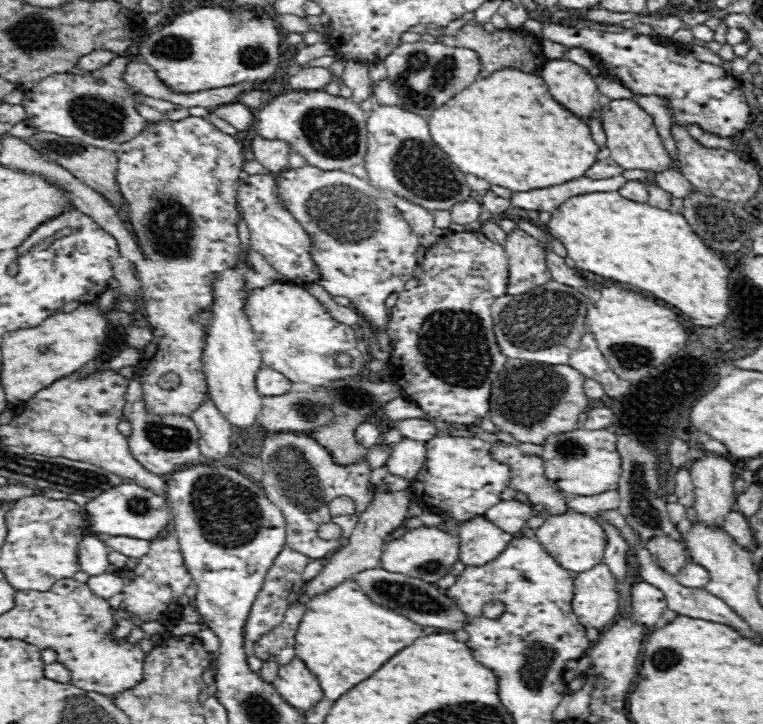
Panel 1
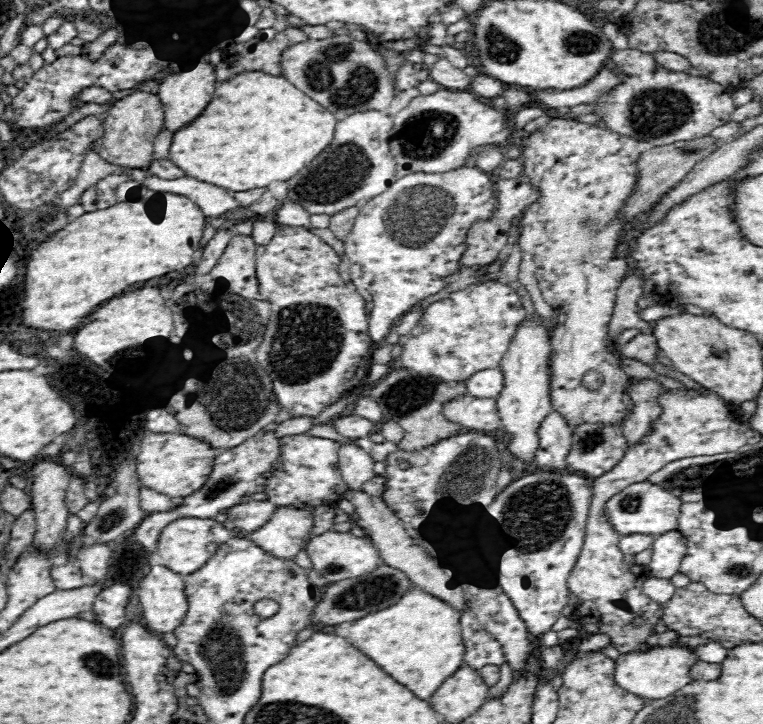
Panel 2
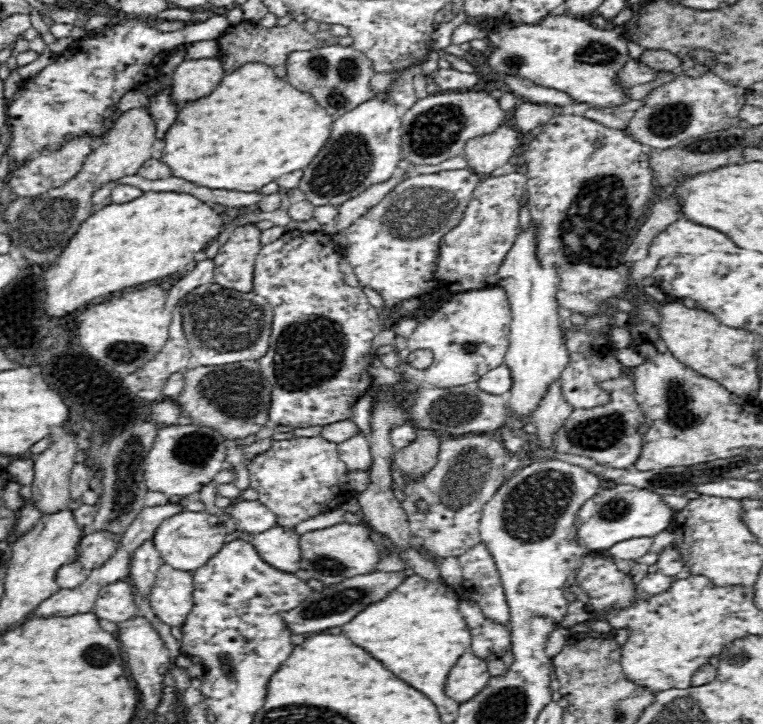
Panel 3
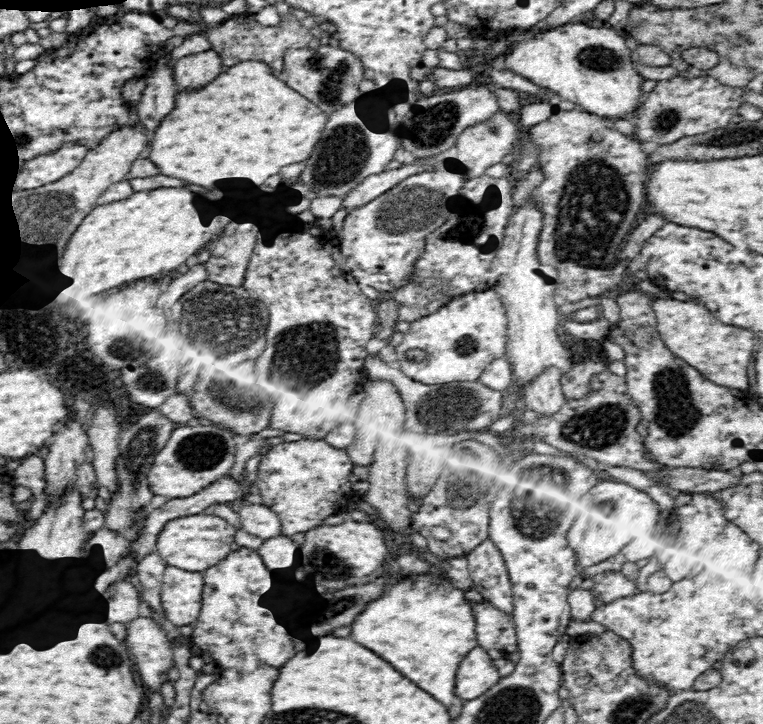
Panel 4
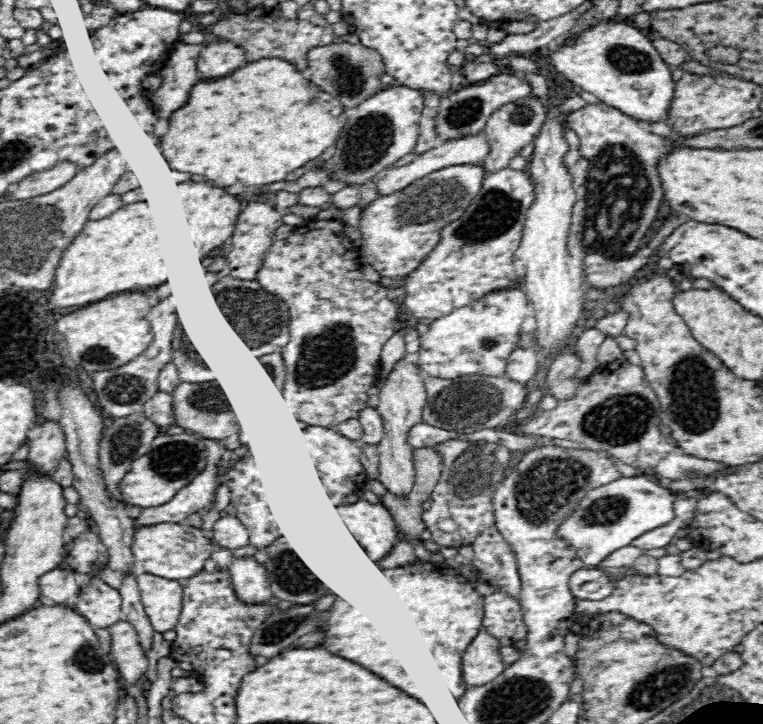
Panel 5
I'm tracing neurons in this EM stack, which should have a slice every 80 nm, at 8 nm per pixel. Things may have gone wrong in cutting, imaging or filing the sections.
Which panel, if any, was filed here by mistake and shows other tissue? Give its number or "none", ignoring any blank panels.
none

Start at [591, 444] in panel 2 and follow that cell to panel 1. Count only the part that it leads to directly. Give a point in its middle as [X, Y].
[159, 443]

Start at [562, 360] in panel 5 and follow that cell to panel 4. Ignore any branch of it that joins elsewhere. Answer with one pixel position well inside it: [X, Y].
[544, 395]

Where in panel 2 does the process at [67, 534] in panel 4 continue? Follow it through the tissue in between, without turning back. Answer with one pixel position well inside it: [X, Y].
[30, 578]

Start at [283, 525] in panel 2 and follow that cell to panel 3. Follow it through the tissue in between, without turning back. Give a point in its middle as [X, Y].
[280, 546]

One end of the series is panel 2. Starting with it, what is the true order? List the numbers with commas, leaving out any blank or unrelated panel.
2, 1, 3, 4, 5

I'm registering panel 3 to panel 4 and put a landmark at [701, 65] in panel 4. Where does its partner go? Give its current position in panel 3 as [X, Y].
[707, 68]

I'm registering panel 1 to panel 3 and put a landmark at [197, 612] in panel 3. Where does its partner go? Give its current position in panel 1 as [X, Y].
[565, 612]

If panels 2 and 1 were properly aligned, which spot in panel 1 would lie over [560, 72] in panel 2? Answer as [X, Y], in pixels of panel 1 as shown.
[202, 72]

